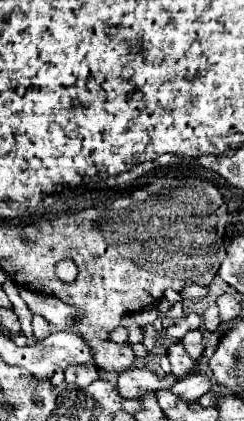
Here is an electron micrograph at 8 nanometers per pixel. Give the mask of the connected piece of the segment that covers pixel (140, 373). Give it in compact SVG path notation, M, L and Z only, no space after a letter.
M131 368L119 374L117 388L119 388L119 394L125 398L143 398L147 392L171 388L175 382L177 382L175 374L159 376L149 368Z

